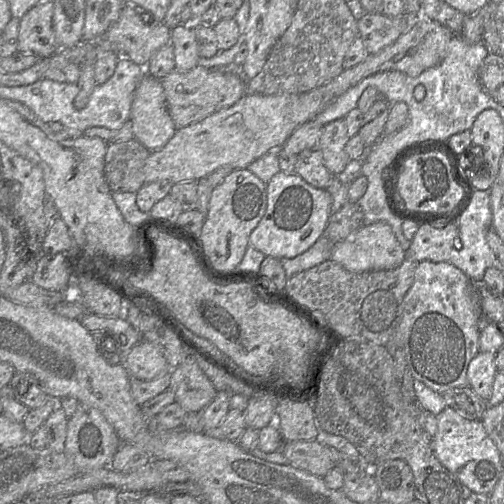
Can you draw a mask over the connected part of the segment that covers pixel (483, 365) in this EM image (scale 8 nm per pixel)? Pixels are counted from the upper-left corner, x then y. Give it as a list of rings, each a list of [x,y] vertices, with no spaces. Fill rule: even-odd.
[[[481,352],[470,361],[467,371],[468,384],[481,399],[488,401],[492,394],[492,387],[497,368],[496,353]]]

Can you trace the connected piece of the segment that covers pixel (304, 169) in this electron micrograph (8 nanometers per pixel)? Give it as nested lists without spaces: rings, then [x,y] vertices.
[[[318,148],[305,149],[298,153],[294,172],[315,188],[326,189],[332,178]]]

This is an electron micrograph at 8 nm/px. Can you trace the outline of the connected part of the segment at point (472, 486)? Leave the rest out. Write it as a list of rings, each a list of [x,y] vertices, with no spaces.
[[[448,406],[436,418],[437,432],[432,438],[436,458],[472,492],[490,495],[501,477],[503,465],[501,454],[481,420],[467,419]]]

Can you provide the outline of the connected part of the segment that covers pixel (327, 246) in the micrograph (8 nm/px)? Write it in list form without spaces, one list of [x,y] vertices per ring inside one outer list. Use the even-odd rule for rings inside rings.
[[[323,235],[306,251],[294,258],[279,259],[287,279],[330,260],[331,251],[335,244]]]

